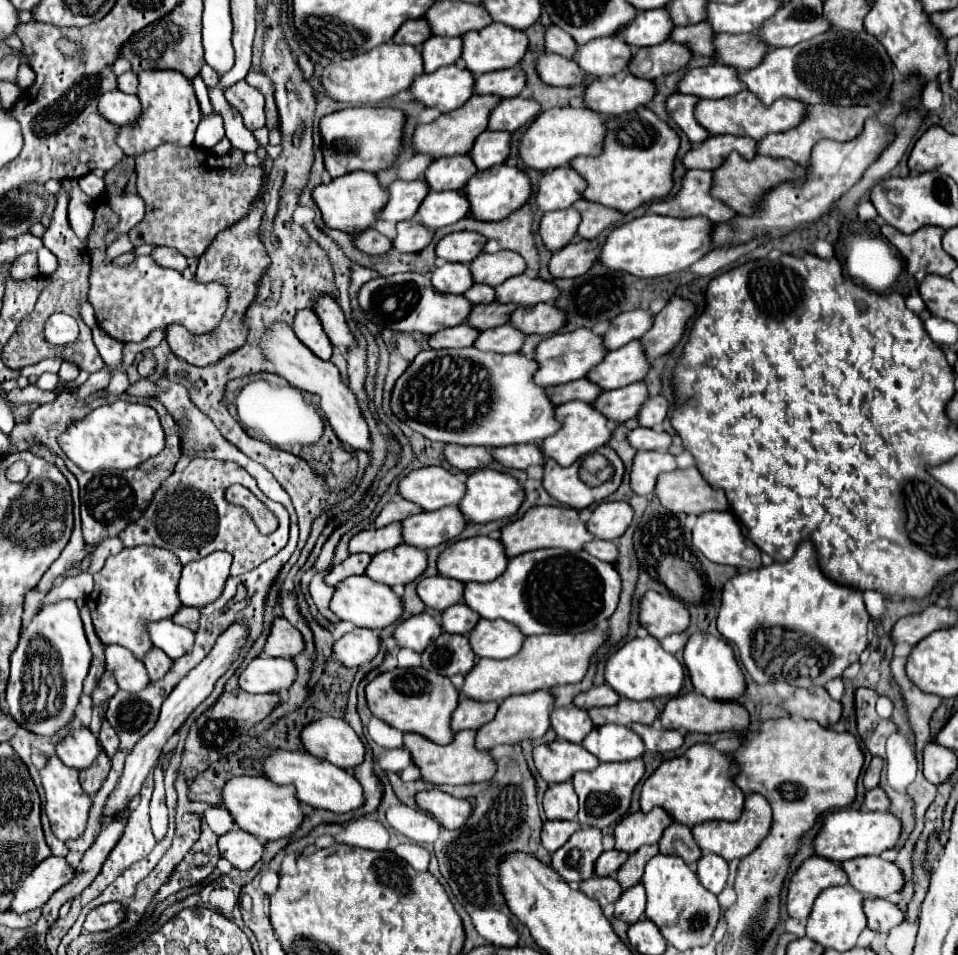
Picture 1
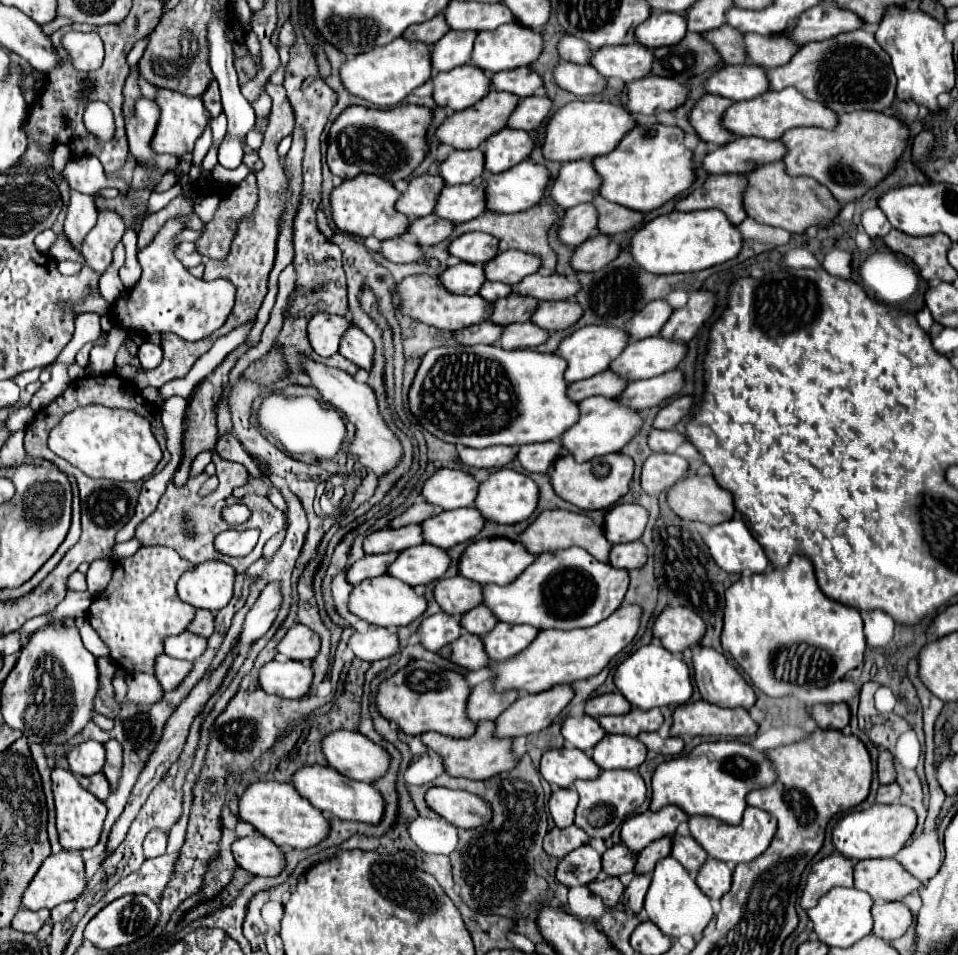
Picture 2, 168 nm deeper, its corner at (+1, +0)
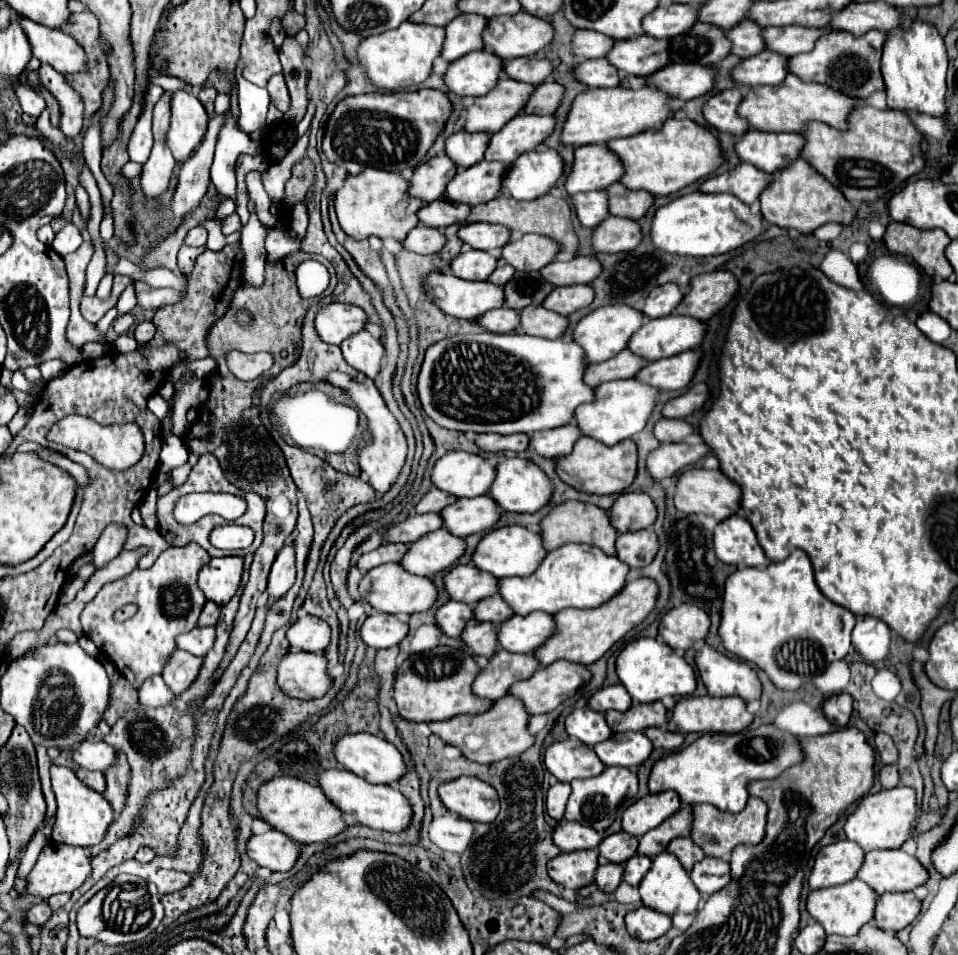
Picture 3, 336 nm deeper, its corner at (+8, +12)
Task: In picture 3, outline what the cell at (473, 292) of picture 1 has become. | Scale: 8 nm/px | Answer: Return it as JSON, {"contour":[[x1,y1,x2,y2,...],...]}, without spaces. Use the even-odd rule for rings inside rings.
{"contour":[[501,263,501,265,493,271,493,275,489,277,489,281,495,283,495,285,505,285,513,275,515,275,515,267,509,265,509,263]]}

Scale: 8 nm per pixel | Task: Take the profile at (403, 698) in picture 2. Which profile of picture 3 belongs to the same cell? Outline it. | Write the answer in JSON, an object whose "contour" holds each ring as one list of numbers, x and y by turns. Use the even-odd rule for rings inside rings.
{"contour":[[435,647,427,653,411,655,397,669,393,699,397,703,399,715,407,721,431,723,431,721,445,721,461,713,489,711,493,701,481,699,471,691,471,685,477,675,479,675,479,665,475,657,465,649]]}

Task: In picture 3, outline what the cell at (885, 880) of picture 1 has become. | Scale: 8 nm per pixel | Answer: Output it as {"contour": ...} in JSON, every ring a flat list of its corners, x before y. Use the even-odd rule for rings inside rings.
{"contour":[[897,849,869,851,857,877,883,895,887,891,913,891,929,879,929,873,917,857]]}

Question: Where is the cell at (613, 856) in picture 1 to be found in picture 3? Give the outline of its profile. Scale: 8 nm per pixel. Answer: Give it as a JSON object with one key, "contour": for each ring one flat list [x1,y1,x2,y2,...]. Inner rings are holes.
{"contour":[[619,831,601,841,599,855,611,863,625,863,637,853,637,845,639,845,639,839,635,835]]}

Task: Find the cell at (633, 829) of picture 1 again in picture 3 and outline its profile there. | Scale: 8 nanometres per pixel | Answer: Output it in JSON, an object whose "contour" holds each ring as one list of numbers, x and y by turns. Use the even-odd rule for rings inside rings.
{"contour":[[663,791,657,795,645,795,635,801,623,815,623,831,641,837,647,831,655,829,675,811,679,811,681,799,675,791]]}

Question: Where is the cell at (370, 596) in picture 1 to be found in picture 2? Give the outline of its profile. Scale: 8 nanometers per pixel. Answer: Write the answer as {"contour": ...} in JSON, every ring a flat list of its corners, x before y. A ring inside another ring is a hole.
{"contour":[[380,575,380,577,364,579,362,583,352,587,352,593,348,599,348,609,350,609,350,613,354,613,356,617,360,617,366,623,390,629,390,627,408,625,410,621,418,619,426,609,426,599,422,595,418,595,416,589,398,581,396,577]]}

